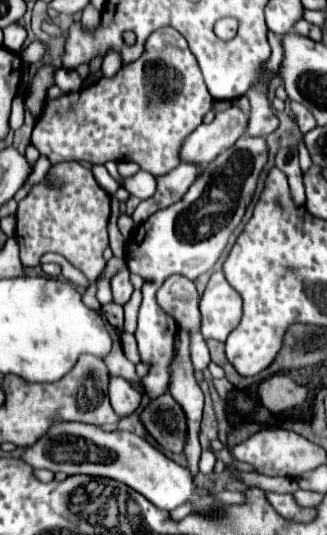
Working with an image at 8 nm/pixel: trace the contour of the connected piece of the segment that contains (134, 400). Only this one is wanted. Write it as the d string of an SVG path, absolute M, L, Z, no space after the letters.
M111 378L109 398L111 398L111 406L119 418L129 418L131 414L135 414L135 410L141 404L141 394L137 390L133 390L123 378Z

